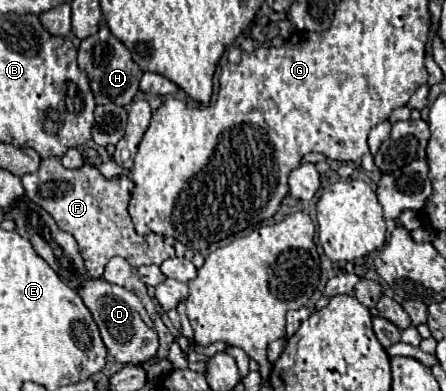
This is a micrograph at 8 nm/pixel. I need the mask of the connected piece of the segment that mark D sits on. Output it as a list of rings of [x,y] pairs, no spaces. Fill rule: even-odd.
[[[102,278],[88,280],[88,284],[80,288],[80,296],[86,308],[92,312],[108,352],[122,364],[142,364],[154,360],[158,352],[158,334],[138,296],[122,286],[108,284],[106,280],[100,282],[100,280]]]

